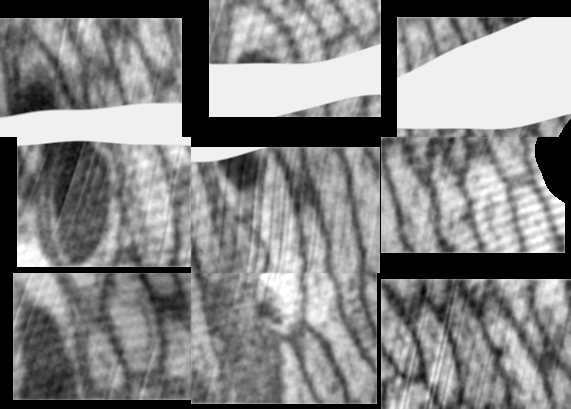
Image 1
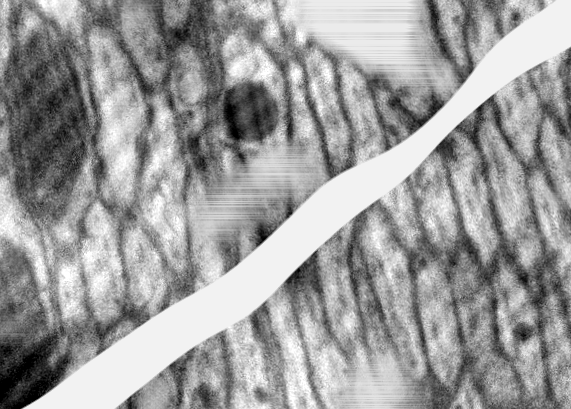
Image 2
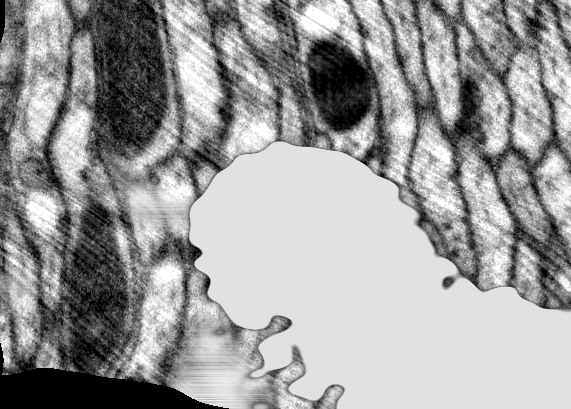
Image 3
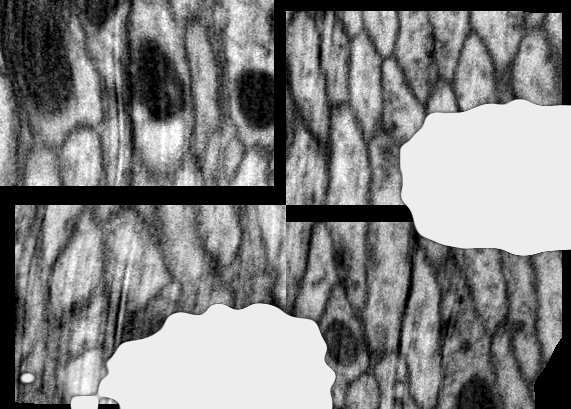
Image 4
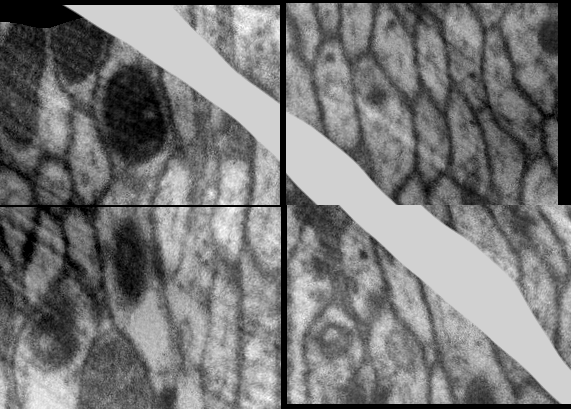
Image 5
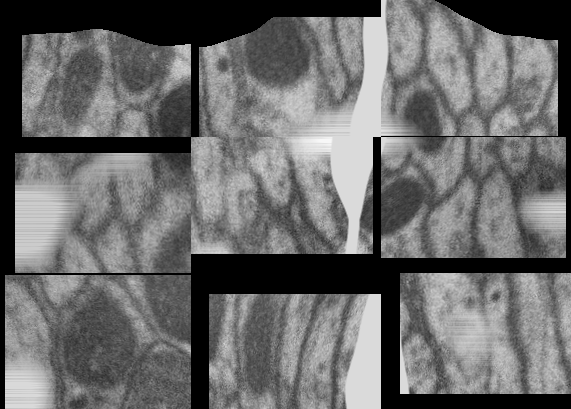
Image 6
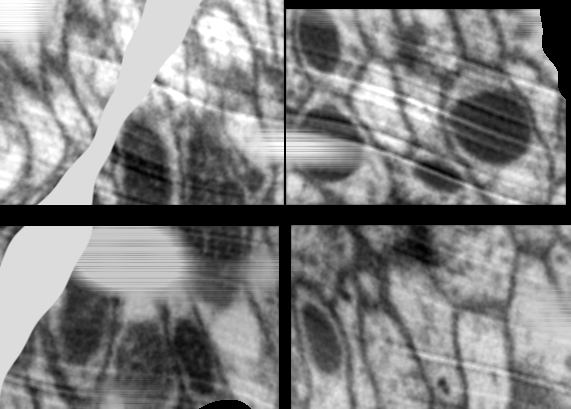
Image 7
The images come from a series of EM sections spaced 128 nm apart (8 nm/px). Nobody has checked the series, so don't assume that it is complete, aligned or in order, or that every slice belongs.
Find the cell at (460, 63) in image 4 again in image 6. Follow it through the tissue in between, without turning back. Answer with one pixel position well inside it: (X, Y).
(532, 74)

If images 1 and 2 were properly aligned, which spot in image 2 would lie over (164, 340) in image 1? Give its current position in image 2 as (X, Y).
(136, 309)

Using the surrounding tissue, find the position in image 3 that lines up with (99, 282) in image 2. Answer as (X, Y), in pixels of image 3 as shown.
(186, 252)

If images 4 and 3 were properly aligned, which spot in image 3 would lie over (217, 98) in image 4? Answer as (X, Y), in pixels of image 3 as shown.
(296, 88)

